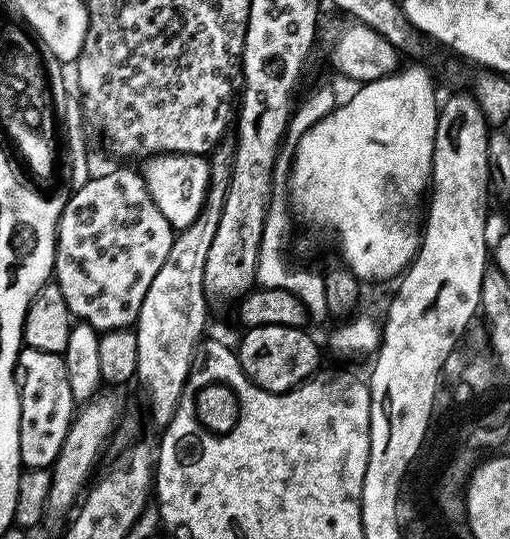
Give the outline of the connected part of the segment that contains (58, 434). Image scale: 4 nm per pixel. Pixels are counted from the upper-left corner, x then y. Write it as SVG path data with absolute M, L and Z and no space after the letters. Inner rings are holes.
M21 348L18 362L20 386L20 430L18 451L20 464L24 469L47 469L58 459L62 443L72 426L72 419L78 409L78 402L70 391L70 375L66 363L59 353Z

